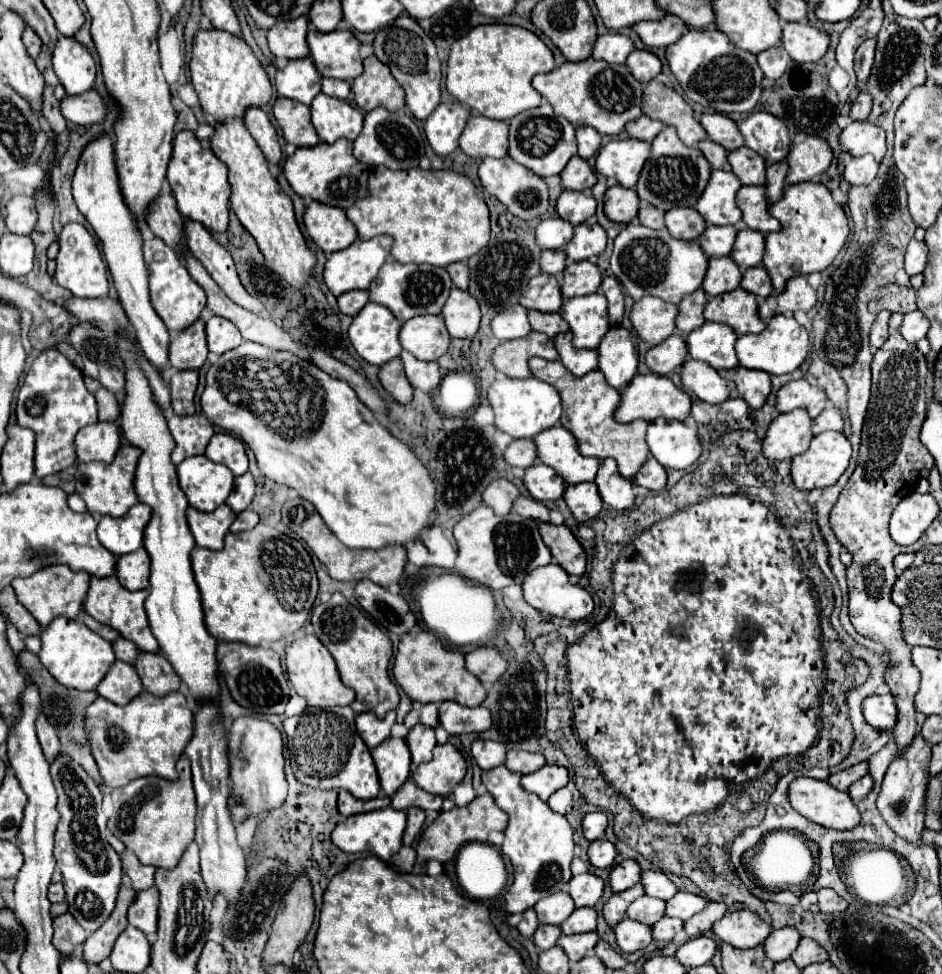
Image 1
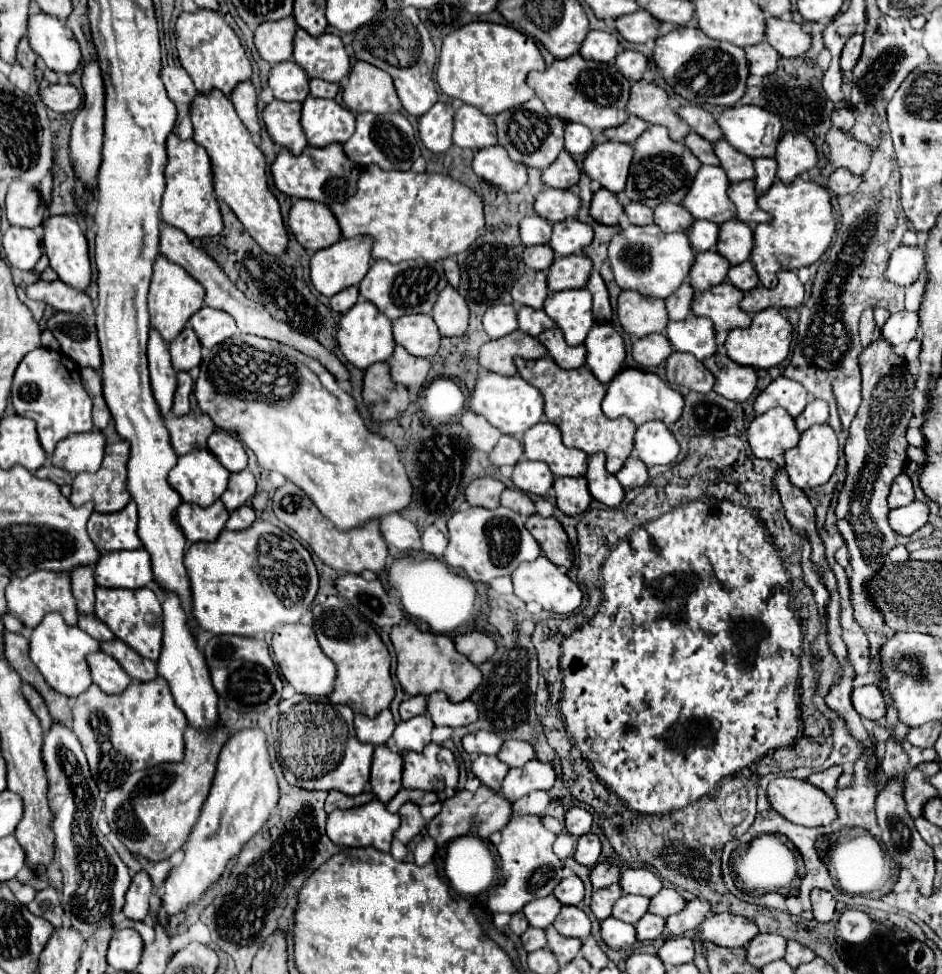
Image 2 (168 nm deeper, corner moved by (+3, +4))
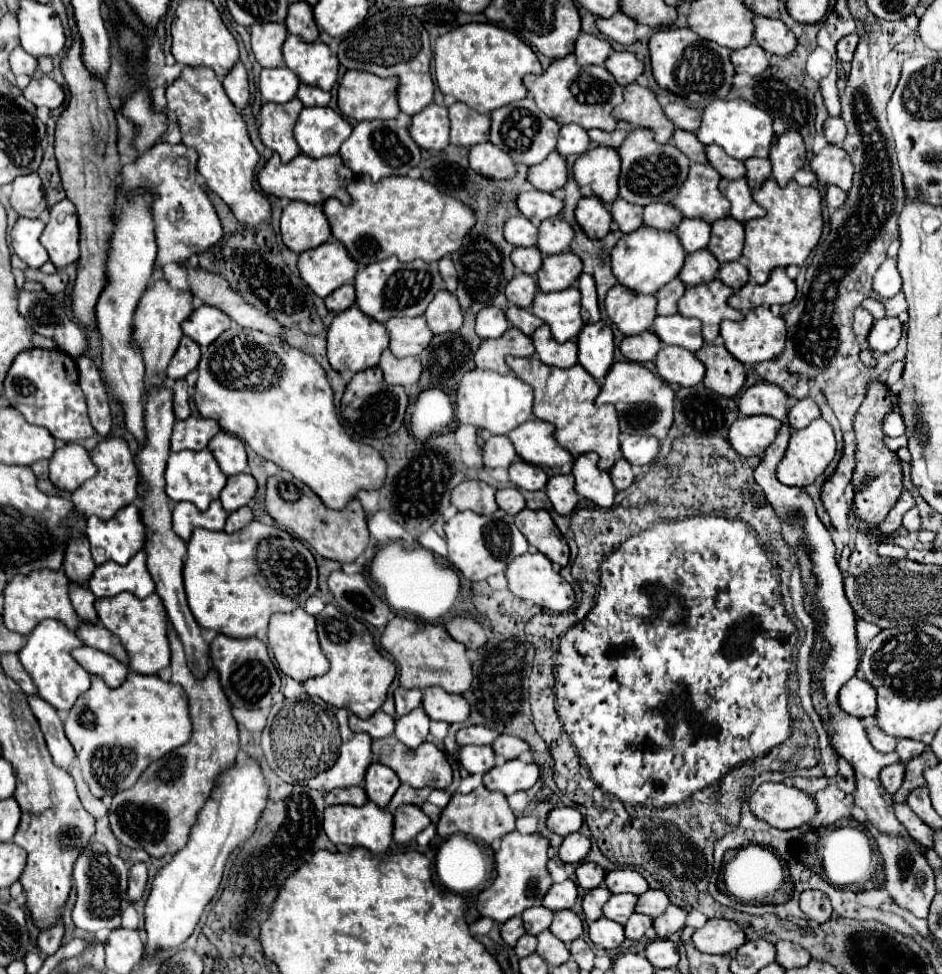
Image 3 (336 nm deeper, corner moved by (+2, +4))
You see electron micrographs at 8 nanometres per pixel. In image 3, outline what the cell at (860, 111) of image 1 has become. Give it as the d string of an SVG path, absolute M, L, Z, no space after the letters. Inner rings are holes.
M828 117L824 123L824 135L830 143L834 145L842 145L844 137L846 137L846 123L842 117Z

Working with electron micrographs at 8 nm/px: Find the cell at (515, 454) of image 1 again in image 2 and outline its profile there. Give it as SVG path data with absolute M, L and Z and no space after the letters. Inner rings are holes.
M501 435L499 443L493 447L493 451L489 453L489 461L495 467L501 465L515 465L519 459L523 457L523 447L521 441L511 437L511 435Z

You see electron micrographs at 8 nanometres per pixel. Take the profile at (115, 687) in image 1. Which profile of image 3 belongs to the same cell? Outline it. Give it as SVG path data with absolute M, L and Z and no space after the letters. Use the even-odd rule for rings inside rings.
M80 647L74 649L74 659L90 673L104 679L108 687L120 687L128 675L128 667L118 663L112 655L106 655L104 651L92 649L92 647Z

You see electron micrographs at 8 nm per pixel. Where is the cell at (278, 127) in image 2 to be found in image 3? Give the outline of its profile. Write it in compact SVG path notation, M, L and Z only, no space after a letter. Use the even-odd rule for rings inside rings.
M292 99L288 103L264 103L260 117L260 139L266 147L274 149L282 163L292 161L300 147L294 139L294 125L302 111L300 99Z

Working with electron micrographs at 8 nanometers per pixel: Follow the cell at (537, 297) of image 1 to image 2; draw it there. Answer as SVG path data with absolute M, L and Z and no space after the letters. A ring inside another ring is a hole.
M527 269L521 279L511 287L513 303L527 305L531 309L543 309L543 301L549 295L547 289L547 275L543 271Z

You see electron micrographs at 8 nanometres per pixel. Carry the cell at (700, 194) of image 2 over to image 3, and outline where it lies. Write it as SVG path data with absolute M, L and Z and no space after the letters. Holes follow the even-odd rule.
M710 163L692 165L678 199L674 199L674 207L678 207L684 217L704 219L708 223L728 217L730 201L718 189L720 179L722 177Z

